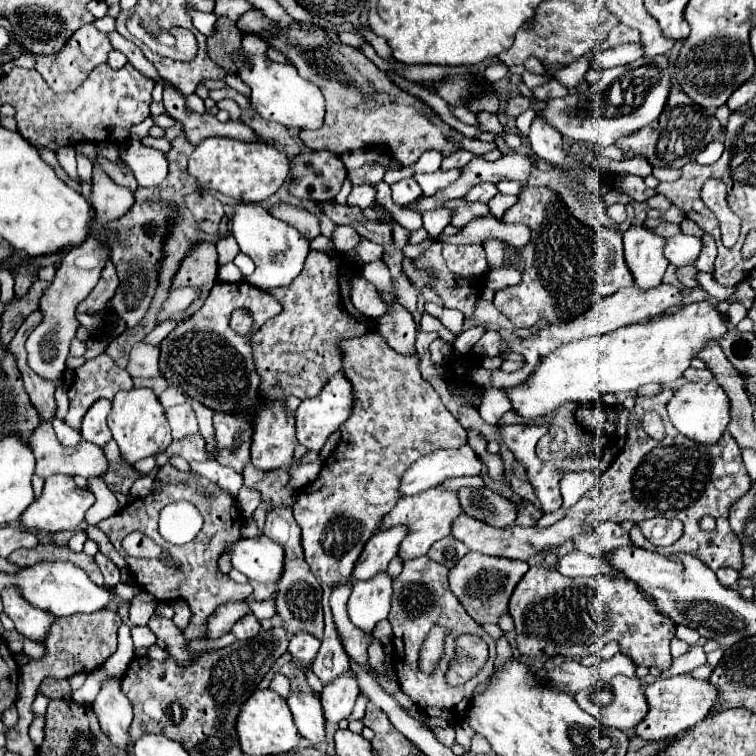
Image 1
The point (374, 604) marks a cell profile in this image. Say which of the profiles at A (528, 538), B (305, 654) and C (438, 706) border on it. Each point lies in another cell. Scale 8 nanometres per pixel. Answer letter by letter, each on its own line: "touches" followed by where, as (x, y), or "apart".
A: apart
B: apart
C: touches (391, 599)

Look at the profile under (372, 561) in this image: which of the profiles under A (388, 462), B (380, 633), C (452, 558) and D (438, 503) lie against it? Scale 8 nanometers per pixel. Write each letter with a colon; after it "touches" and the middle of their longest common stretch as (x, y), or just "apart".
A: touches (359, 555)
B: apart
C: apart
D: touches (403, 536)

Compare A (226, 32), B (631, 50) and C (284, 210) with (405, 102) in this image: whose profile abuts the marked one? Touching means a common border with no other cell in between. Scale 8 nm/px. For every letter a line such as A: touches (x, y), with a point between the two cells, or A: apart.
A: touches (238, 29)
B: apart
C: apart

